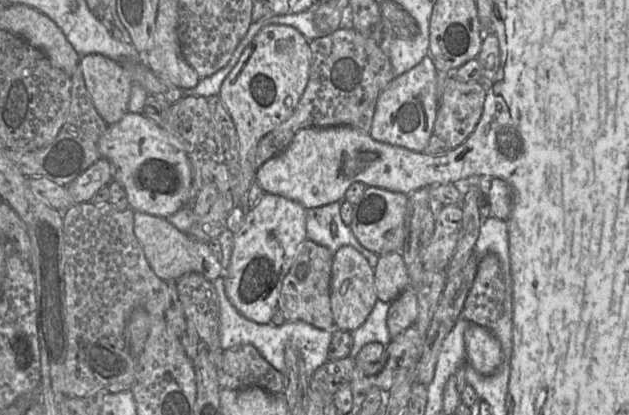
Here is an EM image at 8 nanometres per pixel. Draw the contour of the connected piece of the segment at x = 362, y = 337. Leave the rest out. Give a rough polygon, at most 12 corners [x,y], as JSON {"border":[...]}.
{"border":[[377,300],[366,321],[351,332],[351,357],[367,343],[386,347],[389,304]]}

